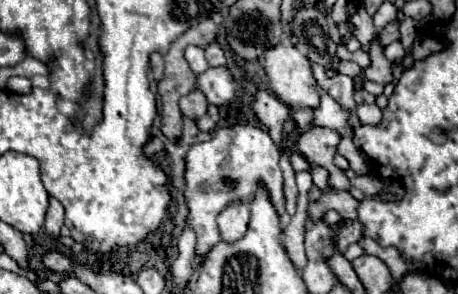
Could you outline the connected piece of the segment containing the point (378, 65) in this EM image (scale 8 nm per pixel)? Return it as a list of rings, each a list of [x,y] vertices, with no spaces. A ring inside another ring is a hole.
[[[372,43],[368,53],[370,53],[370,59],[372,59],[372,65],[364,71],[364,77],[366,77],[368,81],[382,83],[382,85],[392,83],[392,65],[390,65],[390,61],[384,57],[384,51],[382,51],[376,43]]]

